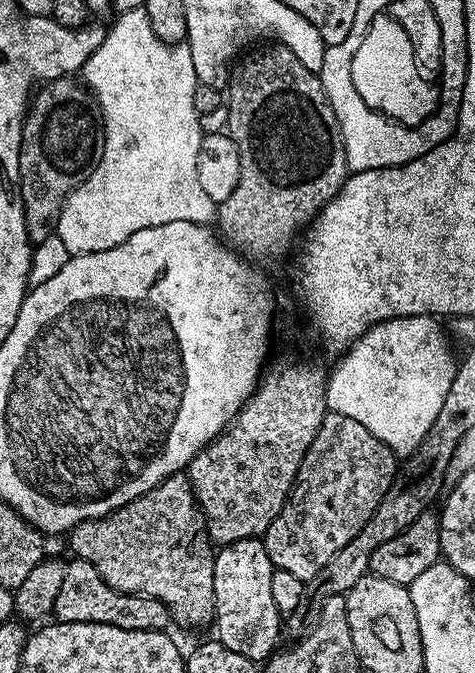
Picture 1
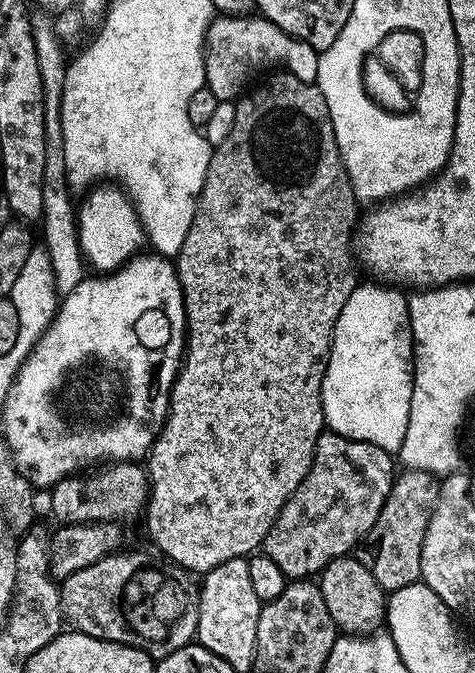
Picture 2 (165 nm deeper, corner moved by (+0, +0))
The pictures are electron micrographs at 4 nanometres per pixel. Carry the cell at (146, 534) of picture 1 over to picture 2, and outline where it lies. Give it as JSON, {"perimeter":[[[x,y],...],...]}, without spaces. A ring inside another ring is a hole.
{"perimeter":[[[112,462],[99,470],[61,480],[50,492],[52,512],[60,519],[61,525],[125,522],[145,511],[149,487],[148,473],[139,463]]]}

